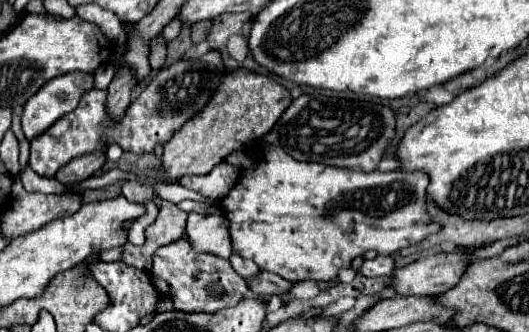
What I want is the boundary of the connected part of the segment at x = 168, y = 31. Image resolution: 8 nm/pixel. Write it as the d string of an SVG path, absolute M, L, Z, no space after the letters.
M178 19L170 21L170 23L166 25L166 29L164 29L164 33L160 33L160 35L162 35L162 39L164 39L164 43L170 43L172 39L176 39L176 37L178 37L178 33L180 33L180 27L182 27L182 23L180 23Z

